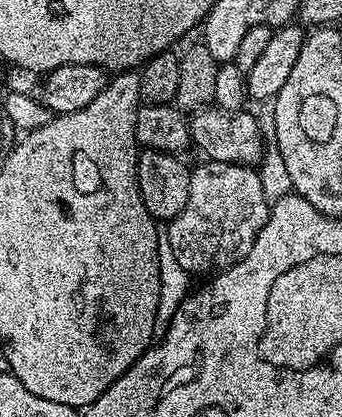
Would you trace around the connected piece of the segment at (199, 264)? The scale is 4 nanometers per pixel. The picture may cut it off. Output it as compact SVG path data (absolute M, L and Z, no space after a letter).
M215 160L202 162L198 169L195 167L190 173L188 206L184 206L178 217L168 224L168 235L176 260L189 274L217 274L223 268L231 268L240 258L244 258L244 254L248 254L248 250L252 250L252 242L256 242L264 222L270 216L270 205L271 201L264 198L264 186L260 186L258 173L251 165Z

